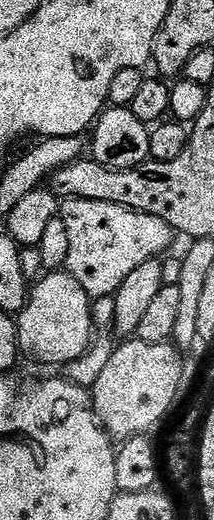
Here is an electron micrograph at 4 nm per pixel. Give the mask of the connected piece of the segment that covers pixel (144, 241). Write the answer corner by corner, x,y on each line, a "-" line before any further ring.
67,198
61,203
60,217
68,228
68,260
65,269
94,300
106,297
109,299
117,294
120,284
124,284
124,280
128,280
128,276
132,276
132,272
136,272
140,264
165,255
170,241
176,238
175,231
164,220
129,210
120,204
104,204
100,200

